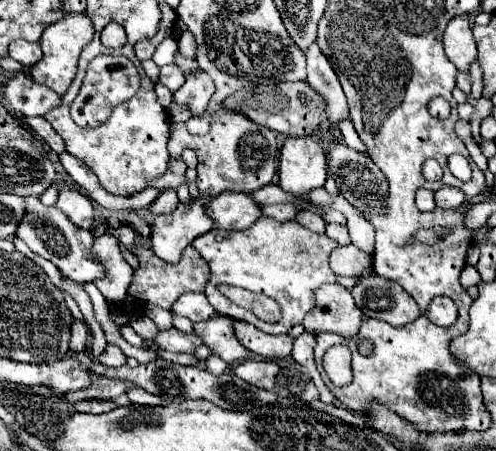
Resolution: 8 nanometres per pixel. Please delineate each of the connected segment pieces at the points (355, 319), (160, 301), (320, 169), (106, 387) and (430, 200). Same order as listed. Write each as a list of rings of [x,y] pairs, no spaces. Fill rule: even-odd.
[[[322,285],[314,291],[316,305],[302,321],[312,335],[332,331],[342,337],[354,337],[362,323],[362,311],[356,307],[352,295],[342,285]]]
[[[134,243],[134,255],[138,257],[138,269],[134,271],[134,281],[128,289],[128,297],[122,301],[122,307],[120,311],[126,311],[132,315],[132,313],[140,313],[144,305],[156,305],[156,307],[162,307],[162,309],[170,309],[172,303],[182,295],[182,293],[188,293],[188,291],[204,291],[206,283],[210,279],[210,270],[206,261],[198,255],[198,251],[188,245],[182,251],[182,259],[178,263],[166,263],[162,259],[158,259],[154,255],[154,251],[150,251],[150,247],[144,247],[142,243]]]
[[[316,135],[286,139],[280,151],[278,181],[288,193],[304,195],[326,181],[326,149]]]
[[[100,376],[94,378],[92,382],[87,389],[67,393],[65,399],[72,405],[80,400],[109,401],[127,392],[127,387],[122,381]]]
[[[418,191],[416,193],[416,205],[420,211],[432,211],[434,205],[434,193],[432,191]]]

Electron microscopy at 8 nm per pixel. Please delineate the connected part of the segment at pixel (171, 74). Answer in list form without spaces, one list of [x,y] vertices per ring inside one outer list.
[[[176,63],[162,67],[162,69],[160,69],[160,83],[164,83],[170,91],[180,89],[180,85],[184,83],[184,75],[182,75],[180,67],[178,67]]]

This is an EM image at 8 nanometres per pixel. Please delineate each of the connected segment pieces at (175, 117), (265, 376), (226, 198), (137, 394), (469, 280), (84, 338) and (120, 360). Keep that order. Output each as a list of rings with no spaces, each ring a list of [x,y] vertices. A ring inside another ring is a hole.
[[[172,103],[168,107],[168,115],[170,115],[170,121],[172,123],[180,123],[180,121],[188,121],[192,115],[190,115],[190,109],[186,107],[178,107],[176,103]]]
[[[244,361],[236,367],[236,375],[256,387],[262,387],[266,391],[274,391],[276,375],[280,367],[272,361]]]
[[[222,193],[218,195],[218,209],[222,209],[218,215],[210,215],[216,223],[216,227],[228,229],[232,225],[230,215],[234,213],[234,229],[246,229],[250,227],[256,219],[262,217],[260,205],[250,199],[246,193]]]
[[[126,383],[126,385],[130,387],[128,397],[130,397],[130,401],[132,401],[134,405],[162,405],[162,399],[160,399],[160,397],[156,397],[156,395],[144,391],[144,389],[140,389],[140,387],[134,385],[134,383]]]
[[[470,263],[462,269],[462,275],[460,275],[460,283],[464,289],[472,287],[472,285],[478,285],[480,283],[480,273],[476,271],[476,267],[472,267]]]
[[[74,321],[72,323],[72,339],[70,339],[70,349],[74,353],[82,353],[88,349],[88,331],[84,327],[84,323]]]
[[[108,344],[106,351],[100,355],[98,361],[102,365],[108,365],[108,367],[122,367],[126,363],[126,357],[124,357],[124,353],[116,345]]]

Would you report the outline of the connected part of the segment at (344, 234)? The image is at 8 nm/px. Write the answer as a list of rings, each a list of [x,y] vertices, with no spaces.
[[[328,223],[326,225],[326,235],[330,239],[334,239],[338,245],[350,245],[350,237],[348,237],[348,229],[344,225],[336,225],[336,223]]]

